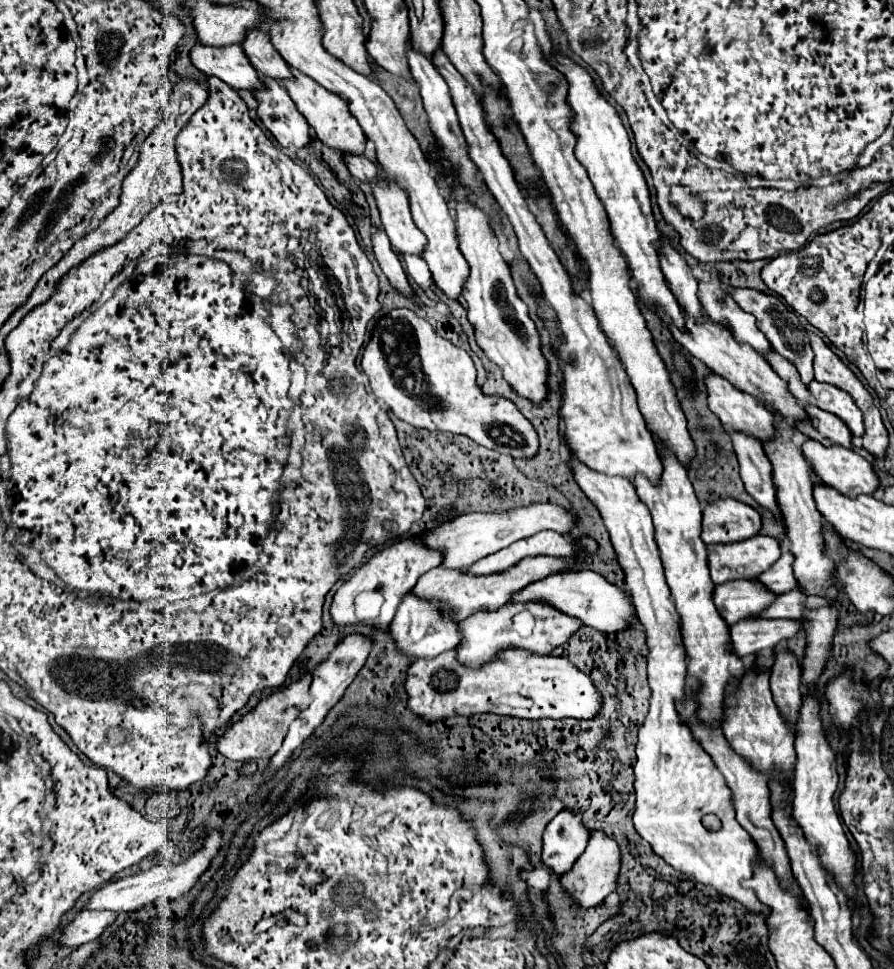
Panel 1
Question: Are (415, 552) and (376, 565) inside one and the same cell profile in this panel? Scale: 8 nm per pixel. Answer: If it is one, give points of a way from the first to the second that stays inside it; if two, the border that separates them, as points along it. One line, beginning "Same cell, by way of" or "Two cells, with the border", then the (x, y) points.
Same cell, by way of (396, 557)

